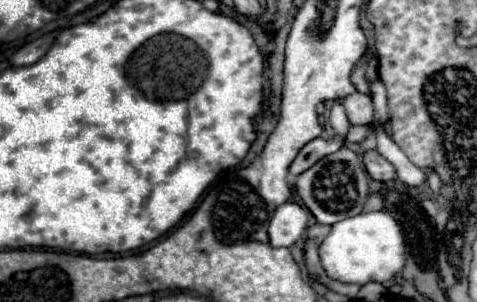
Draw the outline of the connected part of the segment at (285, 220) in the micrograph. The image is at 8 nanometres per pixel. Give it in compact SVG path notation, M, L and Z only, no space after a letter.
M284 203L270 219L268 235L272 247L290 247L304 239L308 227L308 209L298 203Z

